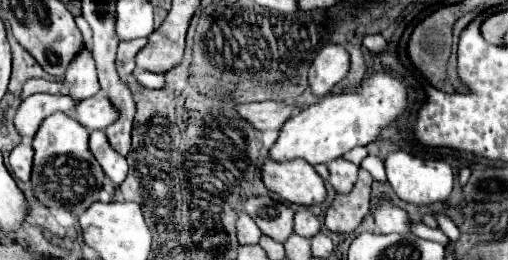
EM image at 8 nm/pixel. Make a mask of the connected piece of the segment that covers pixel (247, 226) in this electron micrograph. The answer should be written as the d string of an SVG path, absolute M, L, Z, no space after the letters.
M246 212L238 214L236 234L238 234L240 244L258 244L260 236L262 236L262 232L256 228L256 222Z

